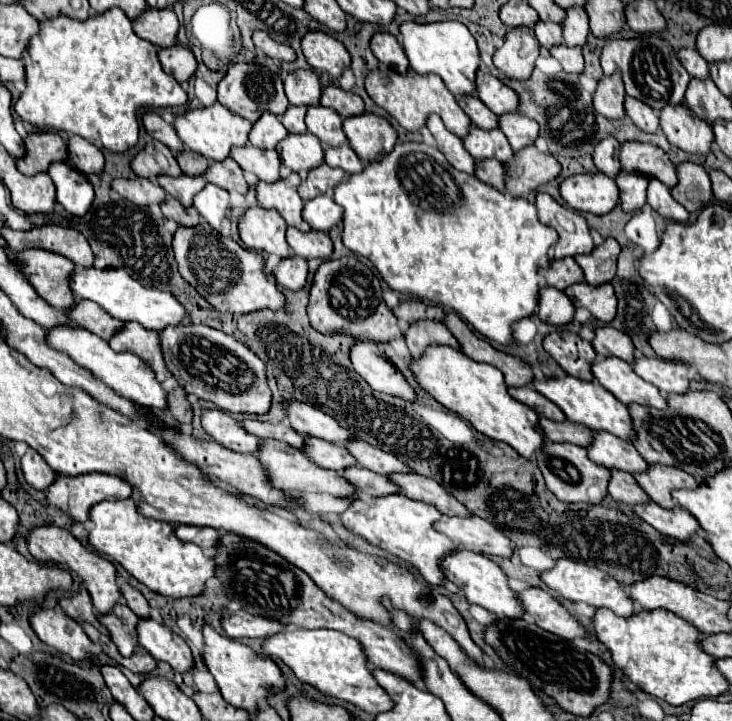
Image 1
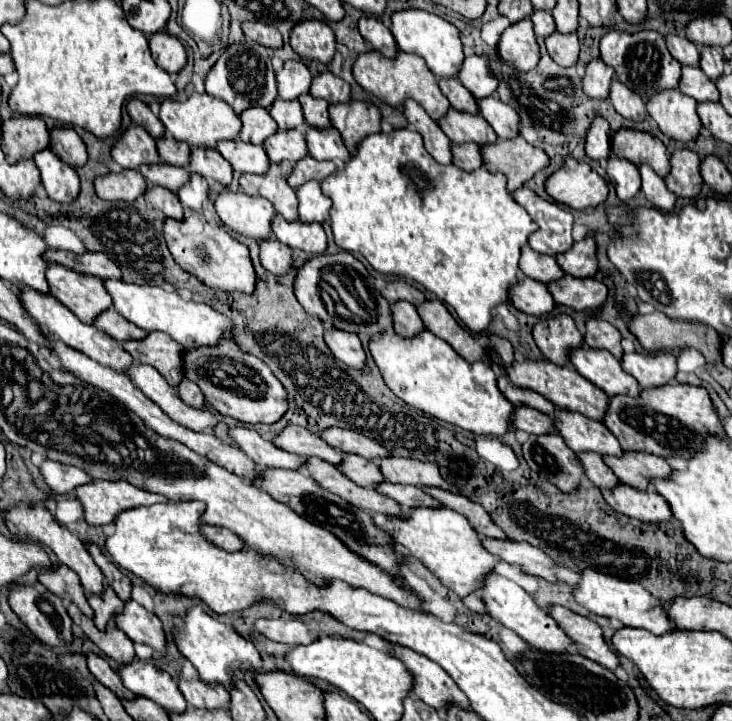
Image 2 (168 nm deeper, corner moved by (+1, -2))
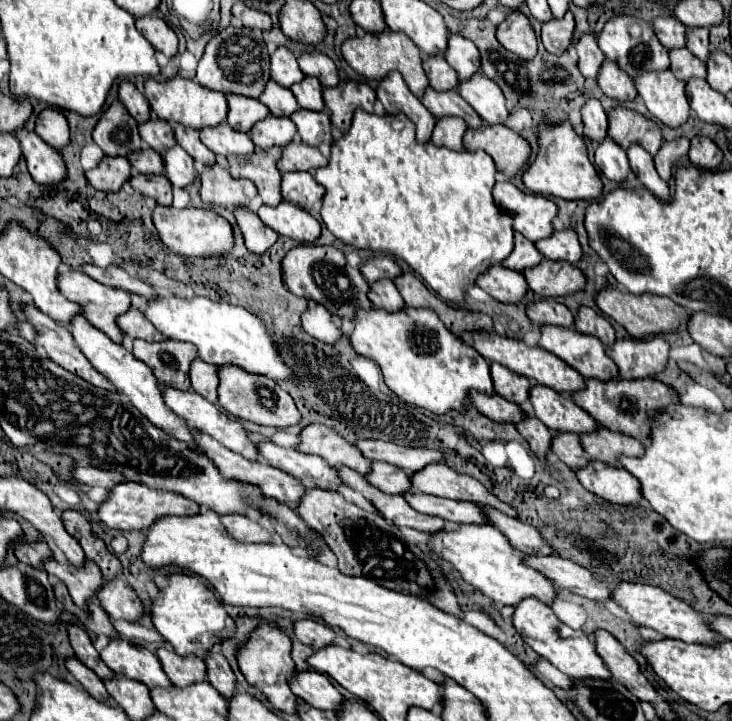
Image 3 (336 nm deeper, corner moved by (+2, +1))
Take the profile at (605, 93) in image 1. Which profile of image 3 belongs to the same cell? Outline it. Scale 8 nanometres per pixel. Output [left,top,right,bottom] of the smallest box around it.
[574,34,604,78]

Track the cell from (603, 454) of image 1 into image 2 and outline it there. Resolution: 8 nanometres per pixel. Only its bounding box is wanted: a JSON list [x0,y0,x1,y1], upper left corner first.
[557,411,623,455]

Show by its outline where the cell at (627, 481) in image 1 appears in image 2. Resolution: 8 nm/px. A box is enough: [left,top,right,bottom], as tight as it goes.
[577,453,621,489]

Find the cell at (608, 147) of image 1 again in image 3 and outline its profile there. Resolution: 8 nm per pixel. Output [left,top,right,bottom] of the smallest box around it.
[582,98,608,142]

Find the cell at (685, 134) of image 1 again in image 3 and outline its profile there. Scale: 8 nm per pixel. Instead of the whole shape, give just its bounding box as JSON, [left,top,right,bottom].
[634,72,690,128]

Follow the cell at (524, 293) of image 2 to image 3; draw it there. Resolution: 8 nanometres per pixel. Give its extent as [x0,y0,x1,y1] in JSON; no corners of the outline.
[476,266,528,304]

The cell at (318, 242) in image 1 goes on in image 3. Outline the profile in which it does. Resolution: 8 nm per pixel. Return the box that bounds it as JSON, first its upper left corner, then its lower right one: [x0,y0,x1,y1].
[258,200,320,244]

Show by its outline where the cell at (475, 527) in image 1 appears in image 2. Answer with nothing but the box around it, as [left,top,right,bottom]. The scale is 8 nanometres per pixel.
[481,539,557,581]

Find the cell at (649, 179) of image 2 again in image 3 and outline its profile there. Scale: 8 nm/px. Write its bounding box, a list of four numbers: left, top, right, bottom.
[628,144,668,200]

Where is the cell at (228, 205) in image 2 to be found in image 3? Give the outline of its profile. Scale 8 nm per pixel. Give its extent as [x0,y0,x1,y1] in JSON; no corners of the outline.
[200,164,256,208]

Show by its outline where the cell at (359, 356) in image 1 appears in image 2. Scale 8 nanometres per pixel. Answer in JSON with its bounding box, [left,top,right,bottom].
[325,329,365,371]

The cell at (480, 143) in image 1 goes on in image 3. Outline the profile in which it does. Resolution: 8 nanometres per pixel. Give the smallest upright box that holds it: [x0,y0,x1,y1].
[422,88,480,128]

